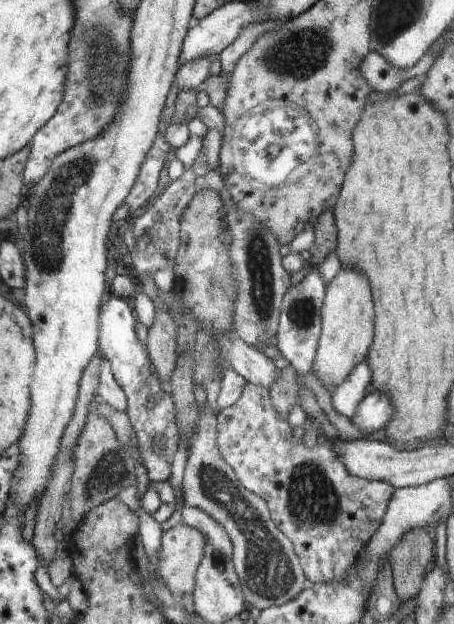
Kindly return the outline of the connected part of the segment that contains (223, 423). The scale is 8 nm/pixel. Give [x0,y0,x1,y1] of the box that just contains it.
[216,382,395,584]

